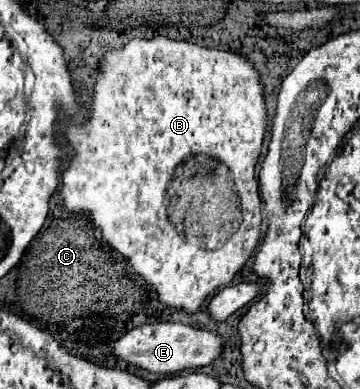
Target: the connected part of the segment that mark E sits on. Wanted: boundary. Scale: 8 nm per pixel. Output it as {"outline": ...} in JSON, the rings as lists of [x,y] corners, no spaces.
{"outline":[[[154,323],[154,325],[142,325],[126,335],[122,335],[118,341],[114,341],[112,351],[114,355],[122,357],[124,361],[148,369],[152,373],[176,373],[182,369],[194,369],[210,365],[214,359],[222,355],[224,339],[218,333],[206,331],[206,329],[194,329],[190,325],[182,323]]]}

